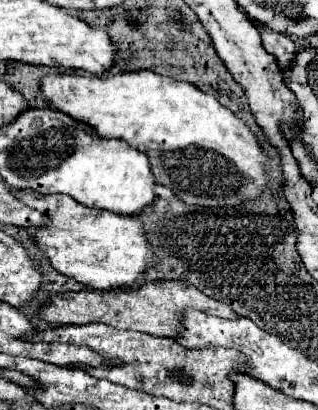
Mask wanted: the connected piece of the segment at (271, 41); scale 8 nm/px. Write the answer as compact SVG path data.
M255 22L255 26L257 26L259 32L261 32L261 40L263 40L265 50L277 58L277 64L279 64L281 70L289 70L289 66L293 64L293 60L295 60L295 56L297 56L297 48L295 48L293 40L291 40L289 36L277 34L277 32L273 32L273 30L271 30L271 34L269 34L269 28L265 28L263 24L257 24L257 22Z

